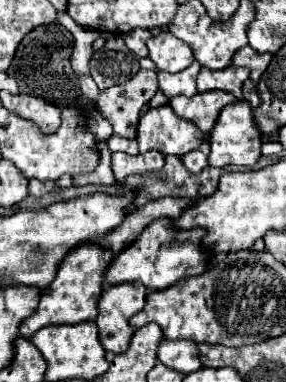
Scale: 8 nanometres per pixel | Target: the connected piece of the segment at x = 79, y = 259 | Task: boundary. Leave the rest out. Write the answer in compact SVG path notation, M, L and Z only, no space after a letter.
M85 242L79 248L71 250L61 262L57 270L57 278L51 282L47 290L41 292L39 308L35 310L35 314L29 316L21 324L21 336L31 338L39 328L49 326L49 324L79 324L79 322L95 320L95 316L99 314L97 300L103 292L103 276L115 256L117 254L113 250L93 244L93 242Z

